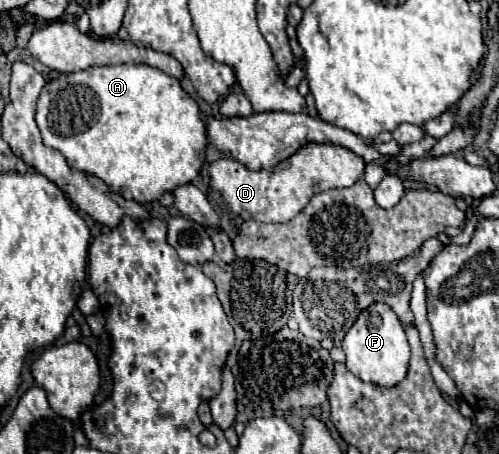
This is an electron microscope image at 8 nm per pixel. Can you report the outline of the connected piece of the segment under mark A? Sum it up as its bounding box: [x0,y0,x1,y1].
[35,65,207,205]

